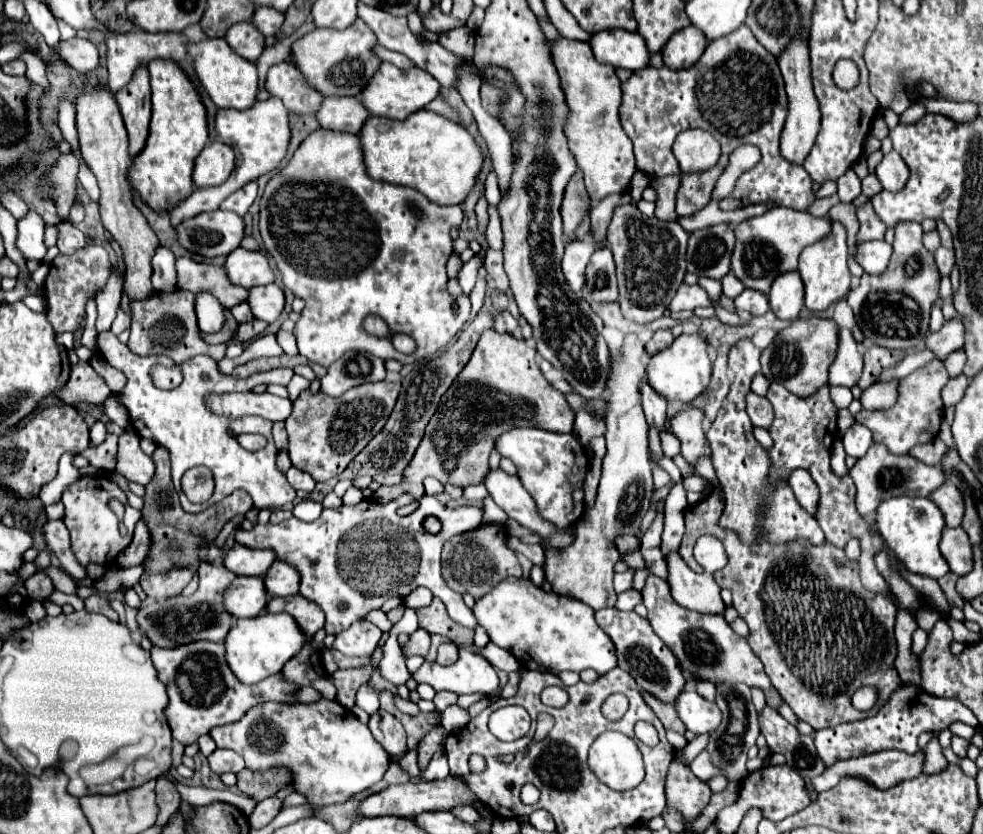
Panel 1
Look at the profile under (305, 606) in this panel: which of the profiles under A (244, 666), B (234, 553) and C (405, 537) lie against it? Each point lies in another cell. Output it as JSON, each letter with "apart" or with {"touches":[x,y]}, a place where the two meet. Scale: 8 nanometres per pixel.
{"A":{"touches":[294,620]},"B":"apart","C":{"touches":[318,604]}}

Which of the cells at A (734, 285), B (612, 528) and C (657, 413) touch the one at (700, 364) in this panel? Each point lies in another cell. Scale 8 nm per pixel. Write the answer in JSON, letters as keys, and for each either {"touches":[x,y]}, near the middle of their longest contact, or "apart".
{"A":"apart","B":{"touches":[645,366]},"C":{"touches":[653,388]}}

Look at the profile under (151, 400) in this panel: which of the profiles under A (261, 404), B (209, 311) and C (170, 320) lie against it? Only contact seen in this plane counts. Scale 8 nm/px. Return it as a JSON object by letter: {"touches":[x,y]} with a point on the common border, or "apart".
{"A":{"touches":[226,415]},"B":"apart","C":{"touches":[200,354]}}

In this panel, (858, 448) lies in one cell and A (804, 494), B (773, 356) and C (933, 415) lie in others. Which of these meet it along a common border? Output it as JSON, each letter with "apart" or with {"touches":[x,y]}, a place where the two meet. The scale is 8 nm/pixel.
{"A":"apart","B":"apart","C":{"touches":[868,428]}}

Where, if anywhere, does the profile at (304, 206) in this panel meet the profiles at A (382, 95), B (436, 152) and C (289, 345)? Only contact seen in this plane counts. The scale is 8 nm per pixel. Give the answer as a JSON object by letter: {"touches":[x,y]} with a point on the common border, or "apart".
{"A":"apart","B":{"touches":[397,184]},"C":{"touches":[295,341]}}

